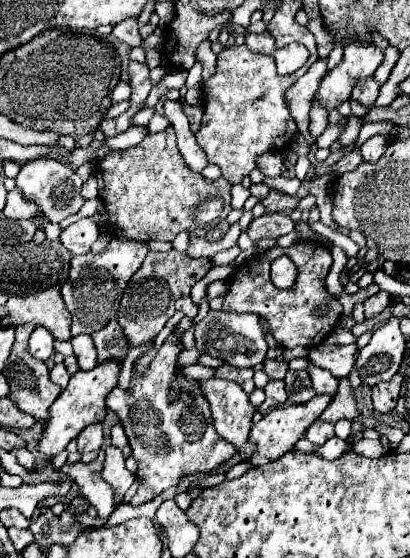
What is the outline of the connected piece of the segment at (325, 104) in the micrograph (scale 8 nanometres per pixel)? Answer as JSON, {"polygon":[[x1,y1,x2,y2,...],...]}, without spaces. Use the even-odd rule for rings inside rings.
{"polygon":[[359,43,345,45,343,61,335,69,327,71,319,89,315,91,313,105,321,105,327,113,339,109,343,101,349,101,353,87,359,85,361,79,373,77,381,61,383,51,379,51,373,45,367,47]]}

